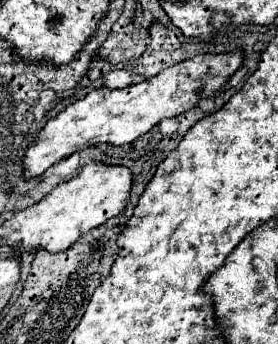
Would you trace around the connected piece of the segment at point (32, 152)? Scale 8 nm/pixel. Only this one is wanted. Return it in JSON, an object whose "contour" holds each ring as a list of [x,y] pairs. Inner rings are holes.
{"contour":[[[239,50],[229,54],[203,54],[169,66],[157,76],[139,84],[121,90],[97,88],[89,92],[83,100],[69,104],[63,112],[51,118],[37,134],[35,142],[29,144],[23,158],[23,178],[31,180],[35,176],[41,176],[49,166],[83,148],[91,148],[103,142],[123,146],[137,140],[141,134],[157,126],[163,118],[181,116],[197,106],[199,100],[209,98],[213,92],[217,92],[241,68],[241,60],[243,58]]]}

